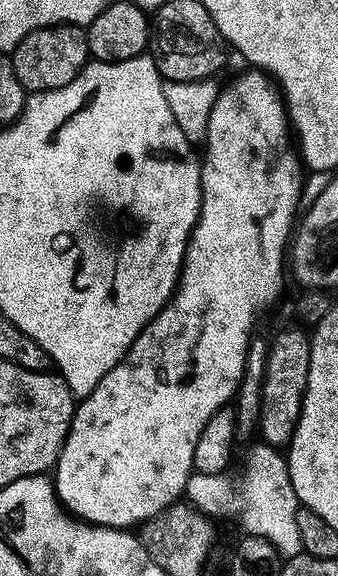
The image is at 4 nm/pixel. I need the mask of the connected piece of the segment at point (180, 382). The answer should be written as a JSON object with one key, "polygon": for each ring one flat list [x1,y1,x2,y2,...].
{"polygon":[[245,70,233,81,229,88,222,87,217,93,217,100,211,106,210,118,206,124,203,146,203,163,201,166,201,209,197,215,197,222,189,234,189,242,185,246,185,260,181,264,181,276,177,280,177,290,169,297,169,303,164,304,155,314,151,322,135,338,127,354,107,373,91,390,89,396,84,397,76,405,73,422,69,426,69,433,65,445,55,465,55,487,57,496,72,515,88,520,90,524,102,524,112,528,136,529,150,520,164,508,171,507,182,499,185,486,190,475,195,472,193,459,195,458,195,442,199,442,199,434,203,434,203,426,211,419,215,410,226,407,236,397,241,379,245,377,245,356,249,352,253,327,257,324,257,315,264,308,269,308,281,296,285,288,285,272,287,276,287,249,291,244,291,233,295,228,295,221,299,216,301,204,301,187,305,184,305,176,301,173,303,161,291,147,291,125,289,114,285,110,285,101,280,87,275,86,274,77,264,70]]}

